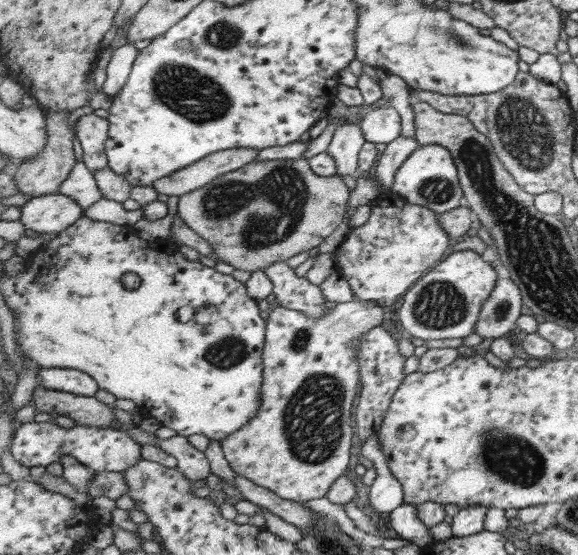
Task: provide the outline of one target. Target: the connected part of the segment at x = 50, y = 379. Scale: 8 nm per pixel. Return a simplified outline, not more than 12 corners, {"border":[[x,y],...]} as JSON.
{"border":[[42,368],[45,388],[94,397],[93,376],[74,368]]}

